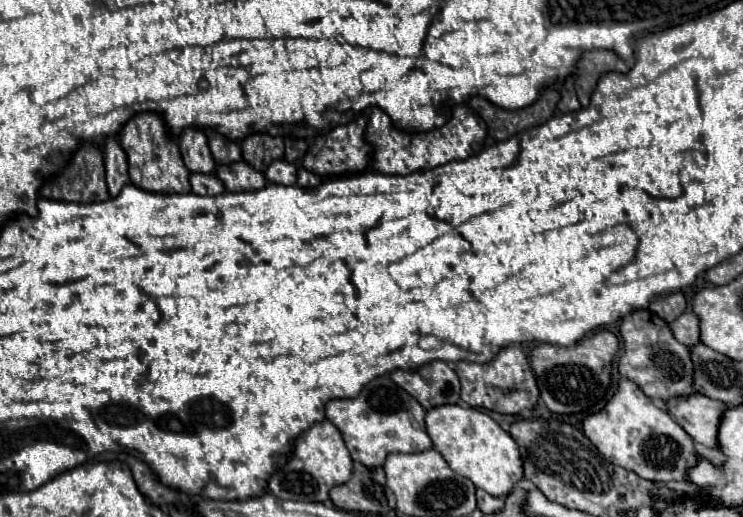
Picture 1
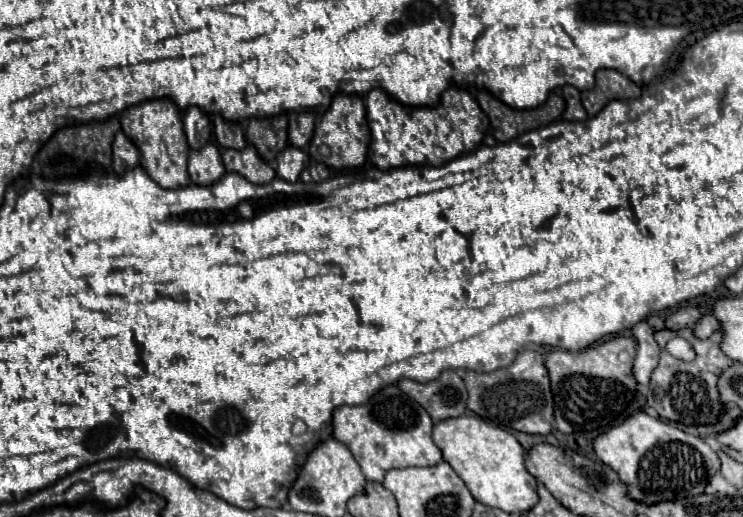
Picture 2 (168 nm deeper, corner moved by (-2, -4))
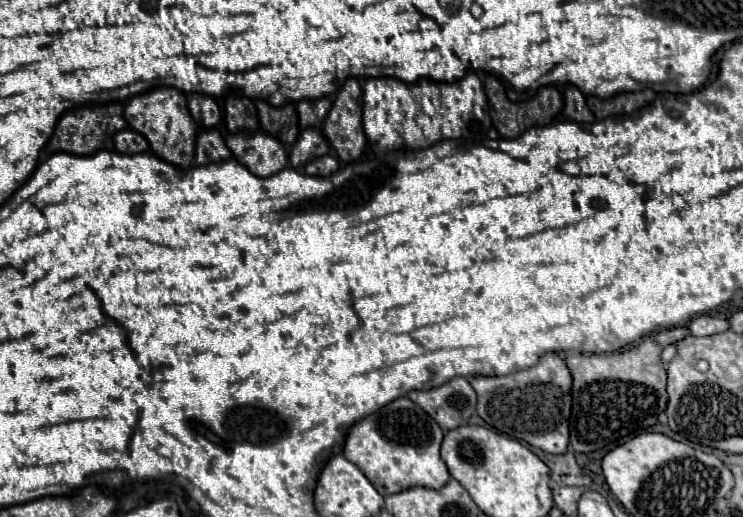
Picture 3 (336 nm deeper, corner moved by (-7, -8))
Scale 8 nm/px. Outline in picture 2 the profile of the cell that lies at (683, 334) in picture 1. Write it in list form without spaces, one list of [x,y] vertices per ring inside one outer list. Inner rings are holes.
[[[704,314],[704,316],[694,324],[694,334],[704,340],[704,338],[710,338],[718,328],[720,328],[718,320],[716,320],[712,314]]]

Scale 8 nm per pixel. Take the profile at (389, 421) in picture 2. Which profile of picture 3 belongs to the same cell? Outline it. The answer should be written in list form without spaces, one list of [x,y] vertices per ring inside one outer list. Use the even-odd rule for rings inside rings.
[[[403,396],[357,422],[347,436],[343,456],[361,468],[381,496],[397,494],[415,486],[437,490],[451,478],[439,456],[441,440],[443,432],[439,424],[425,410]]]

